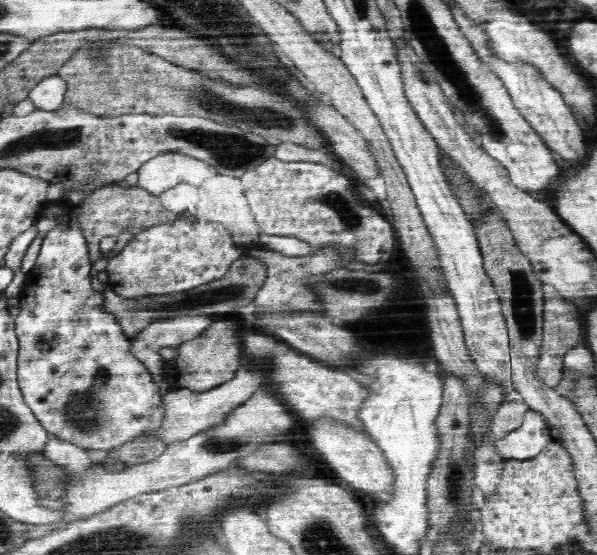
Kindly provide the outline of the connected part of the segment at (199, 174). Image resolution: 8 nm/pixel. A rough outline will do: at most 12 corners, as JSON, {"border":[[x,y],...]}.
{"border":[[168,152],[137,170],[137,186],[158,197],[187,182],[199,188],[213,166]]}

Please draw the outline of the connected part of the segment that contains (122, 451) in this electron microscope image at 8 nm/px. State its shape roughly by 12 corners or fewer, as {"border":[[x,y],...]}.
{"border":[[136,438],[107,458],[129,467],[150,462],[167,446],[159,438]]}

